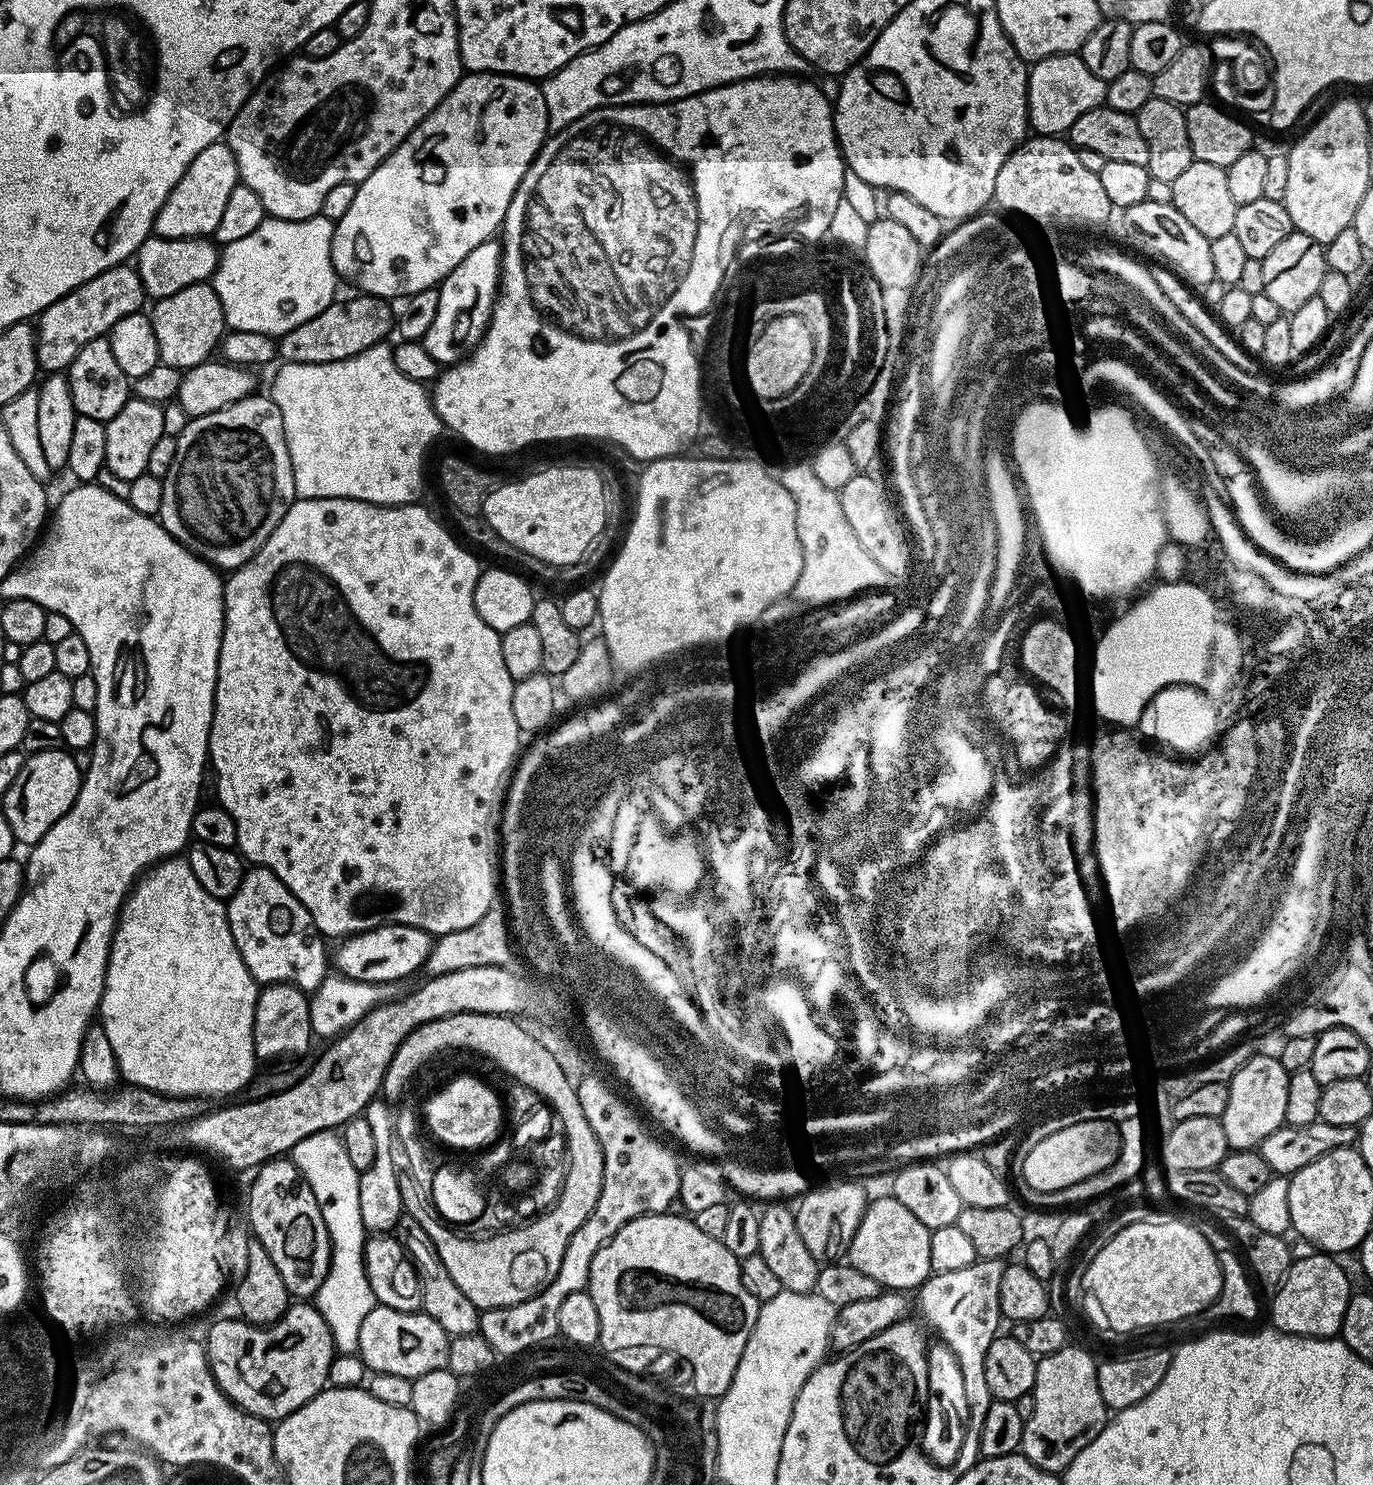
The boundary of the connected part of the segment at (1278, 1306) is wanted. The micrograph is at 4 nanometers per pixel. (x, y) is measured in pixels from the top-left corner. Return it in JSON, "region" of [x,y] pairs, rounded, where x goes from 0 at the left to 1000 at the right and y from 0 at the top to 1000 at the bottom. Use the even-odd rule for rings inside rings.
{"region":[[[956,842],[953,846],[942,848],[941,852],[932,864],[932,868],[926,873],[926,892],[930,897],[939,897],[943,900],[966,900],[972,900],[977,893],[977,888],[980,888],[980,879],[985,875],[986,868],[979,857],[979,854],[975,851],[974,846],[965,844],[961,842]]]}

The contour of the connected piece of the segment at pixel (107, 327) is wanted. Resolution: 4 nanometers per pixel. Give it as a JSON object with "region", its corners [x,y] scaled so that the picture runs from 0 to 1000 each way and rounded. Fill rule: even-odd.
{"region":[[[95,177],[84,178],[66,187],[53,197],[50,197],[29,211],[25,216],[26,244],[33,251],[46,251],[54,244],[63,230],[78,227],[89,214],[103,209],[106,206],[105,193]]]}

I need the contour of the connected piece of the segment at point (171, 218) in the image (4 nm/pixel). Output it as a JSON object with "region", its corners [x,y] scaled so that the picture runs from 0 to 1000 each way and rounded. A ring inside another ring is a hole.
{"region":[[[158,96],[150,98],[138,109],[135,117],[130,120],[130,125],[124,128],[118,141],[115,141],[112,152],[113,158],[118,160],[138,160],[144,159],[151,160],[157,157],[160,148],[168,134],[168,128],[174,122],[173,109],[170,109],[170,104],[165,96]]]}

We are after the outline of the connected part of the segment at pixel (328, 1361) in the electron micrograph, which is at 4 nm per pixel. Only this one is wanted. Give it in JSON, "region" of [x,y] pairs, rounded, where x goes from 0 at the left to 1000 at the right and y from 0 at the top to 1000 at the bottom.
{"region":[[[213,877],[205,889],[194,893],[182,892],[177,888],[171,888],[160,889],[152,896],[150,910],[159,933],[176,950],[196,958],[203,958],[236,937],[239,924],[242,922],[242,914],[245,912],[245,905],[237,888],[227,877]]]}

